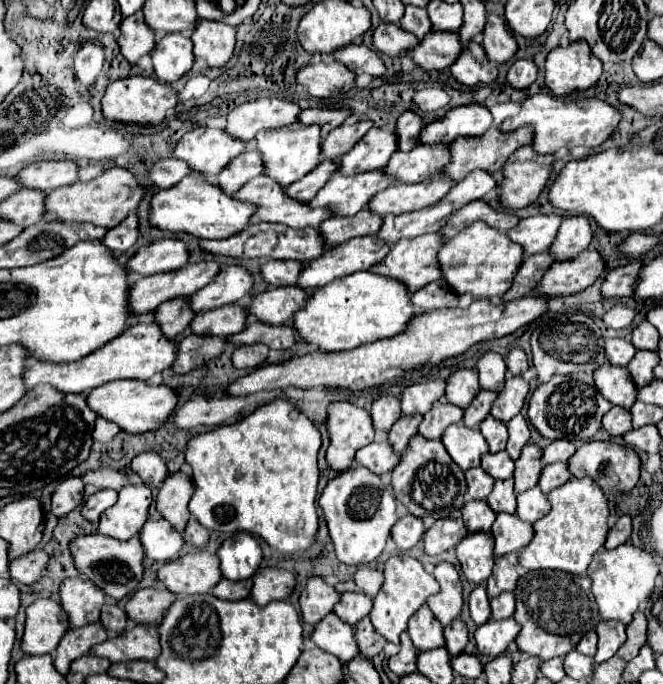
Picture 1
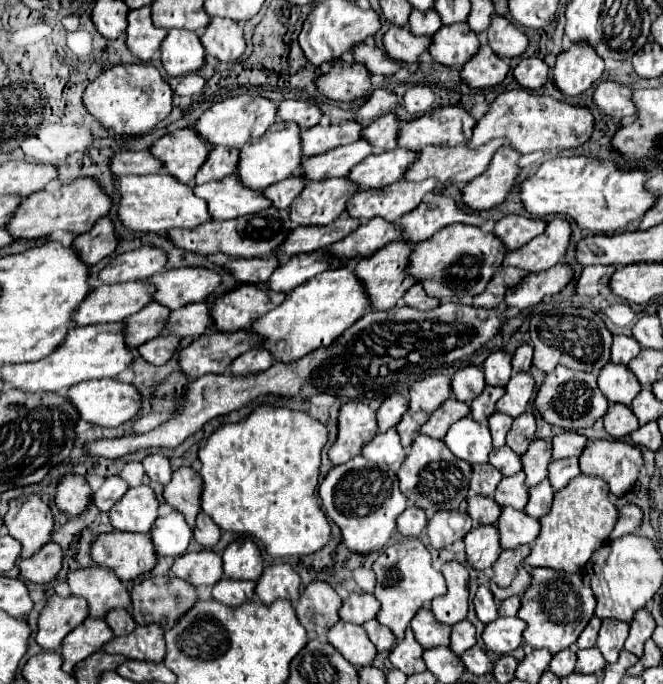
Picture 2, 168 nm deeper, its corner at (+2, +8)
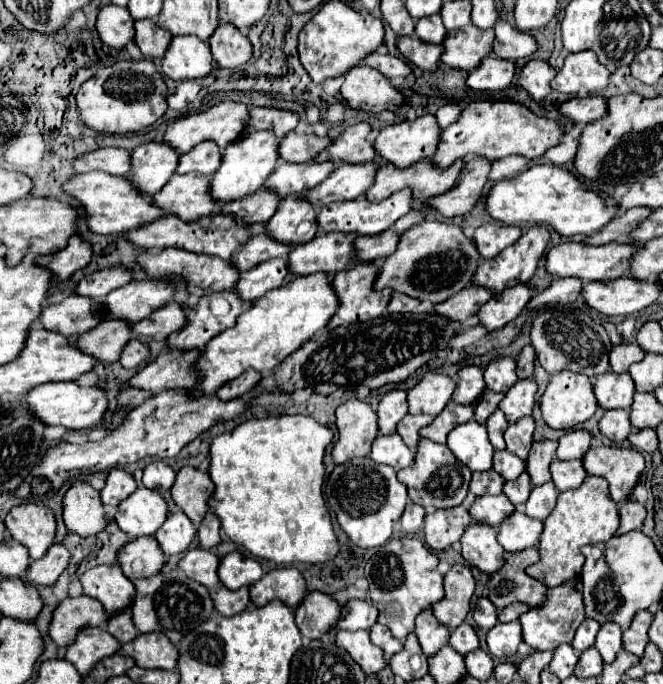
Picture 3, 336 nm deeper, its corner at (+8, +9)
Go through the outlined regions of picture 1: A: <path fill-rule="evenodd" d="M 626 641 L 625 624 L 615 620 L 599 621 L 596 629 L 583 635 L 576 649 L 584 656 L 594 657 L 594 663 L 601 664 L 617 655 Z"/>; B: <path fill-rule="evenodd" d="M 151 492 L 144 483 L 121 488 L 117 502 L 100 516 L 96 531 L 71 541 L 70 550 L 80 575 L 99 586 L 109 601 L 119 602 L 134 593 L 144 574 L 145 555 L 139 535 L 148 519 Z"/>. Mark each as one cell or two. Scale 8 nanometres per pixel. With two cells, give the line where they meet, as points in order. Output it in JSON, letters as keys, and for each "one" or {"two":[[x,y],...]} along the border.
{"A":{"two":[[596,629],[597,647],[594,657]]},"B":{"two":[[95,531],[121,540],[134,536],[138,537]]}}

